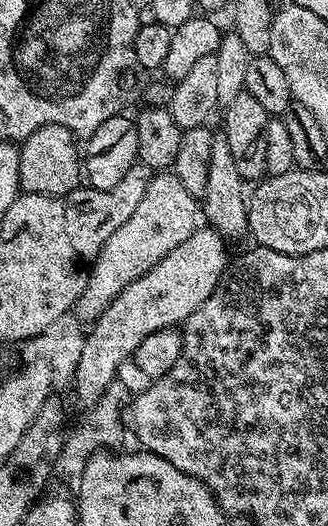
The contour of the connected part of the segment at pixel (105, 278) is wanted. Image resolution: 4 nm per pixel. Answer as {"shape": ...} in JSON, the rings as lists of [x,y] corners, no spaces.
{"shape":[[[156,172],[133,215],[129,215],[129,219],[125,219],[125,223],[121,223],[121,227],[117,227],[109,239],[105,239],[105,247],[101,247],[88,272],[87,286],[75,304],[74,312],[84,322],[94,323],[109,307],[109,303],[113,303],[113,299],[117,299],[125,287],[129,287],[129,283],[141,279],[145,271],[153,271],[153,267],[157,267],[157,263],[161,263],[161,259],[165,259],[173,247],[185,243],[185,239],[189,239],[189,235],[193,235],[200,225],[201,205],[196,197],[185,191],[181,179],[177,179],[174,172]]]}

